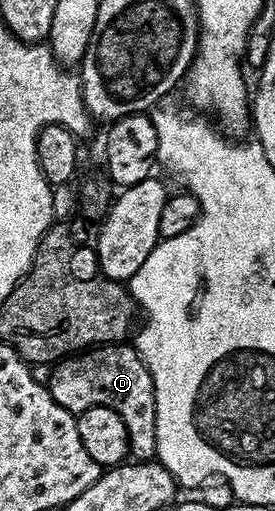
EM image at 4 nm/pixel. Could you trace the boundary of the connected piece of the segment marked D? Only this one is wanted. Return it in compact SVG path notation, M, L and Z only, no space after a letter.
M133 344L95 345L63 357L51 368L48 388L52 399L75 415L101 405L116 411L116 415L124 419L133 456L140 461L149 461L157 454L154 384L144 359Z

